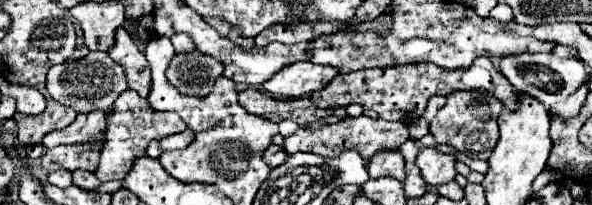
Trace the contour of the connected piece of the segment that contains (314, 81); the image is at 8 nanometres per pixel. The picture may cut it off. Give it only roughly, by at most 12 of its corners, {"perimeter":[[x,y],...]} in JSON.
{"perimeter":[[300,61],[280,69],[262,89],[278,99],[304,97],[338,75]]}

